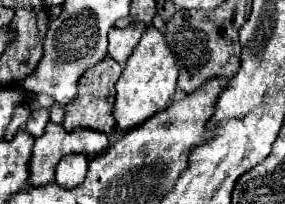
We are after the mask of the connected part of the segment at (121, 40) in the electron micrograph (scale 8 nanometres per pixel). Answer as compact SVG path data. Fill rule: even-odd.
M133 22L127 28L113 28L109 32L109 46L107 52L113 60L117 60L119 64L125 64L125 60L131 56L133 48L139 44L143 28L147 28L145 24L137 24Z

